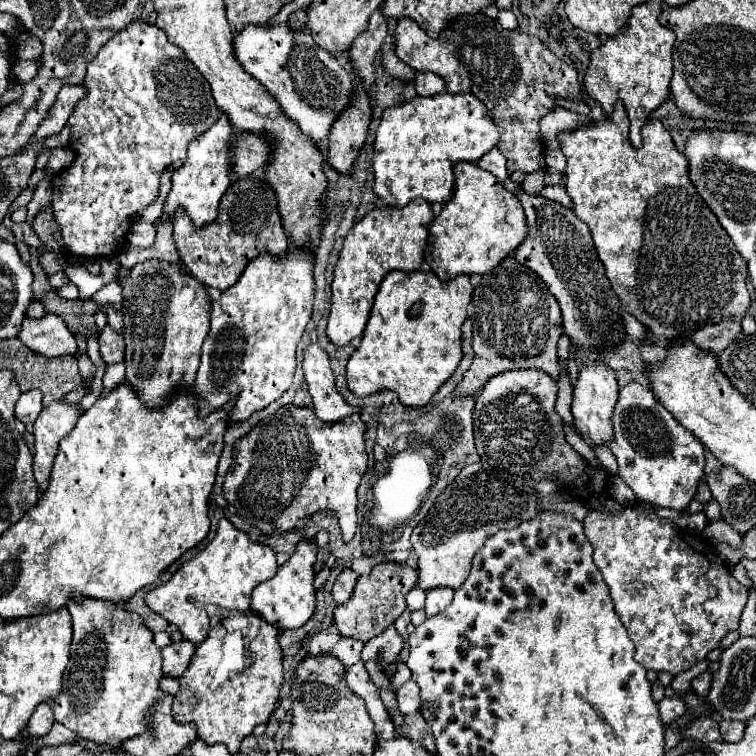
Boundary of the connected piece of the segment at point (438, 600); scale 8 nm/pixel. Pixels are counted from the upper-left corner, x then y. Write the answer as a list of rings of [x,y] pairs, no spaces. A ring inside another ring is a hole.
[[[436,587],[436,589],[426,591],[426,607],[424,607],[426,615],[432,617],[438,611],[446,609],[452,601],[452,595],[454,595],[454,589],[450,589],[450,587]]]

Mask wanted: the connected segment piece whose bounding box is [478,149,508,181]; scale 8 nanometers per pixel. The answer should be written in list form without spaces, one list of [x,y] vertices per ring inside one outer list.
[[[492,149],[490,153],[486,153],[478,165],[486,171],[490,171],[494,177],[498,177],[498,181],[504,181],[508,177],[508,171],[506,171],[506,159],[502,157],[502,153],[498,149]]]

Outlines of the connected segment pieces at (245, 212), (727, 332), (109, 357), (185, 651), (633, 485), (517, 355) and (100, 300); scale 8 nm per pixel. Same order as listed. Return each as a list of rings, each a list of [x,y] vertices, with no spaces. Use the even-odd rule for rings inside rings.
[[[258,177],[234,181],[224,193],[216,221],[202,229],[194,229],[194,223],[186,217],[186,213],[178,213],[178,217],[174,217],[174,241],[186,269],[202,285],[218,291],[232,287],[240,279],[248,261],[260,257],[262,253],[284,257],[288,251],[288,237],[278,217],[274,189]]]
[[[722,321],[718,325],[708,325],[698,329],[694,335],[690,335],[688,339],[704,351],[710,353],[720,353],[724,351],[738,335],[742,333],[742,327],[738,321]]]
[[[104,327],[100,333],[100,355],[106,365],[124,361],[124,339],[120,333],[112,331],[112,327]]]
[[[188,639],[164,647],[160,651],[162,653],[162,673],[164,673],[164,677],[176,677],[176,679],[182,677],[190,657],[194,655],[194,649],[196,647]]]
[[[628,383],[620,389],[620,397],[614,409],[614,441],[608,449],[614,453],[618,461],[618,475],[624,483],[636,493],[642,503],[652,503],[658,507],[668,507],[674,511],[682,511],[690,505],[696,497],[698,483],[704,477],[704,445],[686,429],[682,427],[670,411],[662,409],[650,389],[644,389],[640,383]]]
[[[512,257],[502,261],[496,269],[482,275],[480,287],[474,289],[468,317],[472,319],[472,325],[474,325],[474,337],[472,337],[474,361],[472,361],[470,369],[464,373],[462,381],[456,385],[456,389],[452,393],[454,397],[476,397],[480,393],[480,389],[488,383],[490,377],[504,373],[504,371],[512,371],[512,369],[538,369],[538,371],[544,371],[546,375],[550,375],[552,379],[558,379],[560,365],[558,365],[556,345],[562,335],[560,307],[558,307],[554,295],[550,295],[546,283],[542,279],[538,279],[538,275],[534,271],[526,269]]]
[[[108,283],[104,285],[94,297],[92,297],[98,305],[110,305],[114,307],[116,311],[122,311],[124,307],[124,295],[122,295],[122,289],[118,283]]]

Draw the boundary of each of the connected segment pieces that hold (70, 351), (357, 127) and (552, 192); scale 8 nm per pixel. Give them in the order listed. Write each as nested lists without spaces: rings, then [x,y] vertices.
[[[50,313],[44,319],[26,317],[26,325],[22,325],[22,333],[18,335],[18,339],[28,349],[44,357],[60,357],[60,355],[78,357],[80,355],[74,335],[68,331],[66,323],[56,313]]]
[[[362,83],[356,85],[358,97],[354,99],[354,105],[338,117],[338,125],[334,125],[330,133],[330,151],[328,151],[328,165],[338,173],[348,173],[358,157],[360,147],[366,141],[368,125],[370,125],[370,101],[366,99],[362,91]]]
[[[548,185],[548,187],[542,189],[542,195],[548,197],[548,199],[552,199],[552,201],[558,201],[564,207],[572,207],[572,201],[570,201],[564,185]]]

